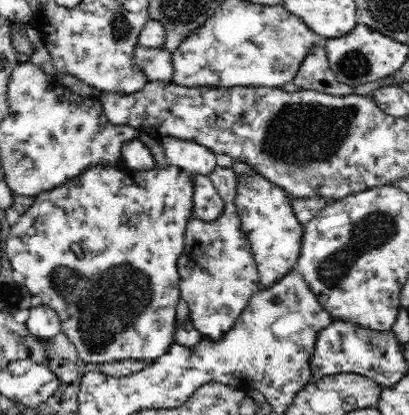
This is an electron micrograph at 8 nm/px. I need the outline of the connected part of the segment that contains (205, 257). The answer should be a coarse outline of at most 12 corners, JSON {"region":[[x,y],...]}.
{"region":[[236,173],[210,181],[224,212],[190,218],[179,293],[224,336],[260,285],[236,209]]}

